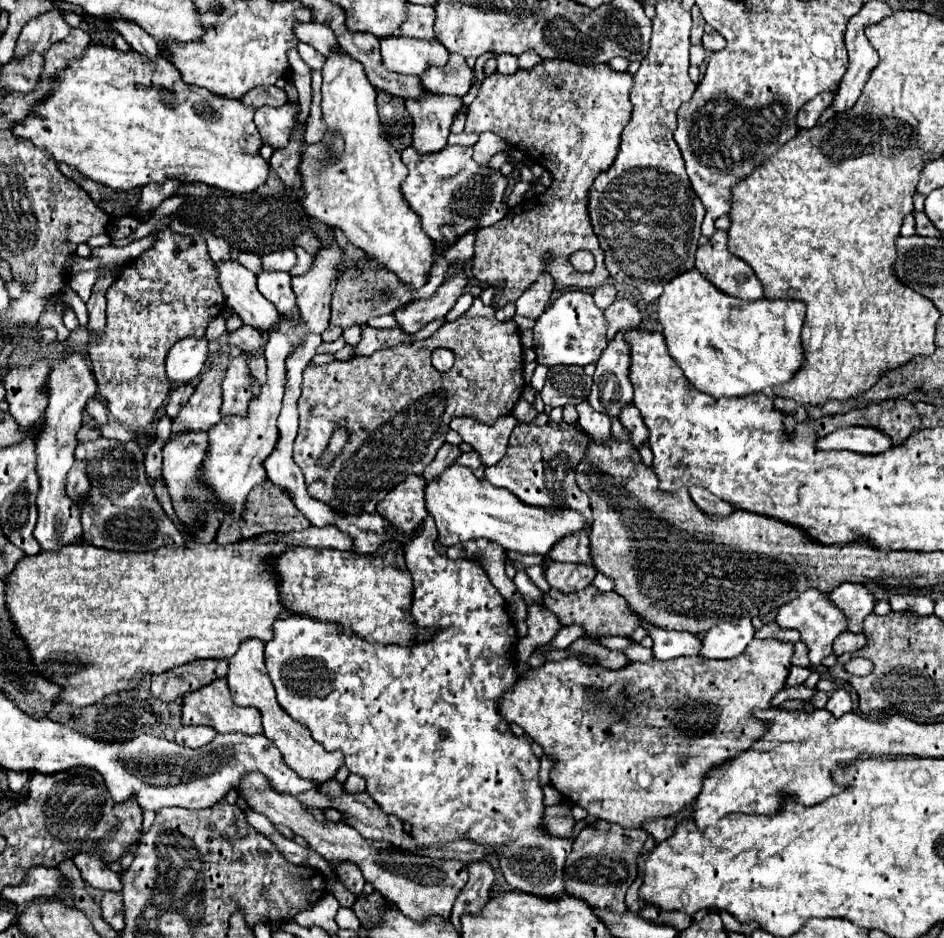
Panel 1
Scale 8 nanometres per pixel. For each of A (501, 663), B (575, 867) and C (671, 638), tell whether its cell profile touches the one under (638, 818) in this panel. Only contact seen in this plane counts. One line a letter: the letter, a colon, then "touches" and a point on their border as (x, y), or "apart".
A: touches (501, 700)
B: touches (617, 823)
C: touches (676, 657)

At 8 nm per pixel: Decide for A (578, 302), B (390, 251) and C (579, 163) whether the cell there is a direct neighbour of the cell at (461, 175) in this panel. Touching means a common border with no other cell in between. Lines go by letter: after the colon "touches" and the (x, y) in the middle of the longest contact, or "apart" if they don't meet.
A: apart
B: touches (406, 201)
C: touches (496, 222)

